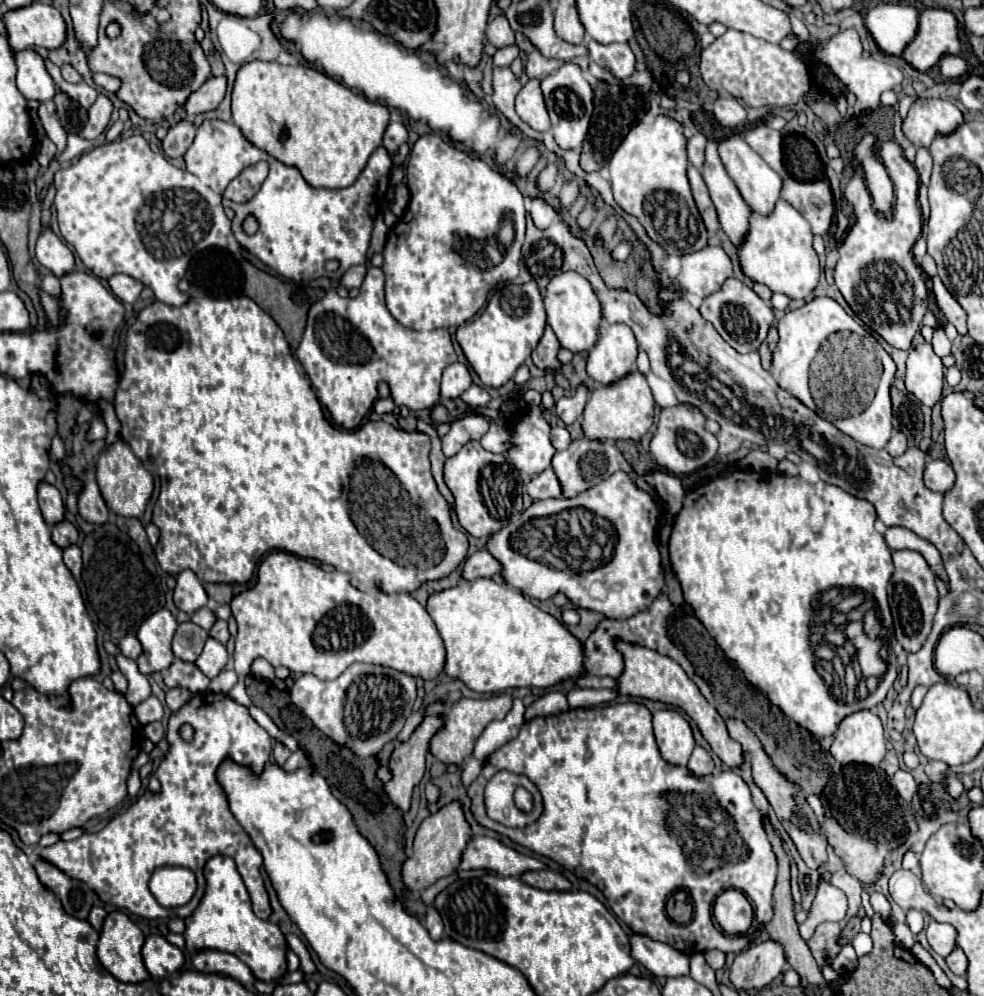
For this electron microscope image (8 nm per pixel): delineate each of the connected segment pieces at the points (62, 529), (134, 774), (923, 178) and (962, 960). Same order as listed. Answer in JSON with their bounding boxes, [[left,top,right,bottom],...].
[[52,518,78,548],[127,770,141,797],[914,148,932,184],[946,948,968,976]]

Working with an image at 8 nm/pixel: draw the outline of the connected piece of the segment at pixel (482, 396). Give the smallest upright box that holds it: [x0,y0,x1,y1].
[460,386,490,406]

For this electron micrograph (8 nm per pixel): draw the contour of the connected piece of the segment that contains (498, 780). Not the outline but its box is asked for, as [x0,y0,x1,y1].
[486,770,544,828]

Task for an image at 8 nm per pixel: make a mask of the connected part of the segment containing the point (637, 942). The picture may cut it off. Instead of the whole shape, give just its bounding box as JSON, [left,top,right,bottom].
[630,934,688,976]

